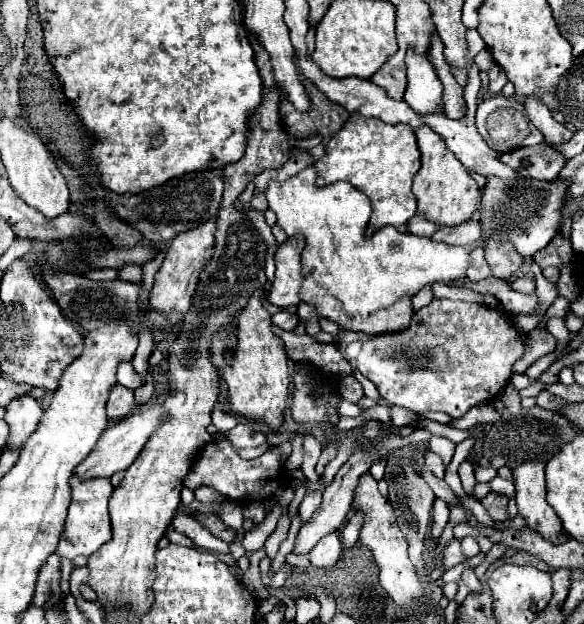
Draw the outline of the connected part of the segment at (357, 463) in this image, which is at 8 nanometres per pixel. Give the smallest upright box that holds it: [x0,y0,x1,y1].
[294,428,432,553]

